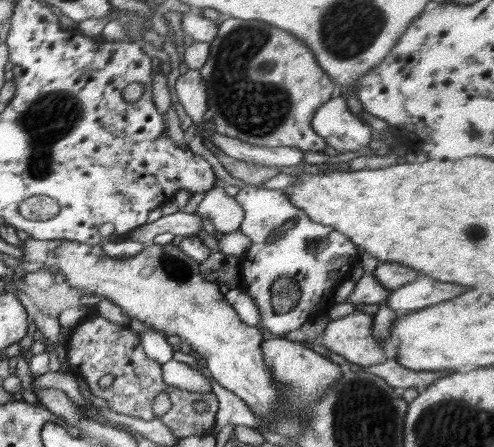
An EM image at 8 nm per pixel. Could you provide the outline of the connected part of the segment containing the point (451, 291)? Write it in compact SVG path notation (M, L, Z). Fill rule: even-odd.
M419 274L416 280L410 280L408 284L392 289L384 304L394 311L416 312L446 300L452 300L464 292L466 288L460 284L436 282L434 278L426 278L424 274Z

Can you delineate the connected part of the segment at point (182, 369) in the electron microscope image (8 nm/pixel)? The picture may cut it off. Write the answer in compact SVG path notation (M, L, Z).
M170 360L161 366L164 384L176 388L184 388L188 392L211 392L211 381L206 379L199 370L191 368L184 362Z

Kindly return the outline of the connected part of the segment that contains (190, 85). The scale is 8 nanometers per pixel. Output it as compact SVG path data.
M188 70L181 74L176 85L176 96L179 102L184 106L184 112L191 116L191 122L195 126L203 128L204 112L206 112L206 102L208 102L208 89L206 82L202 79L201 72L198 70Z

